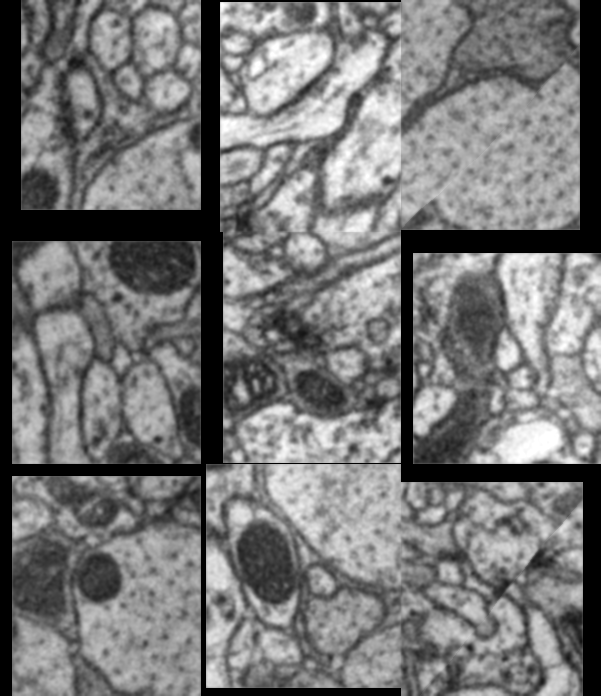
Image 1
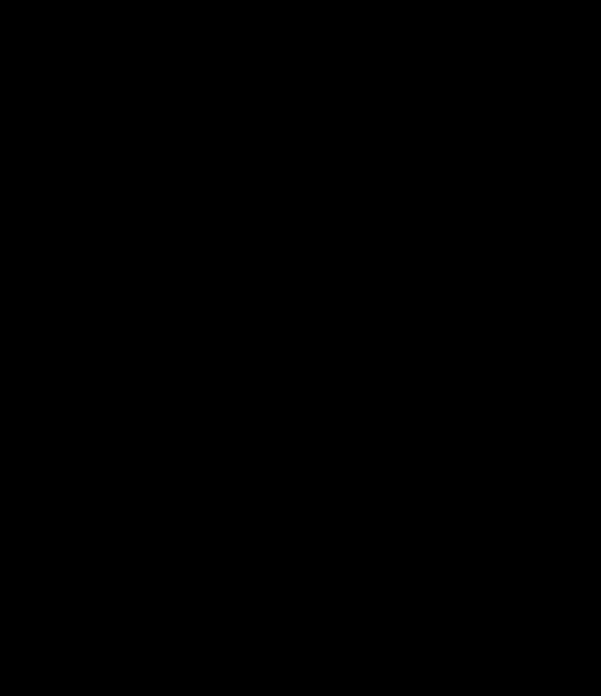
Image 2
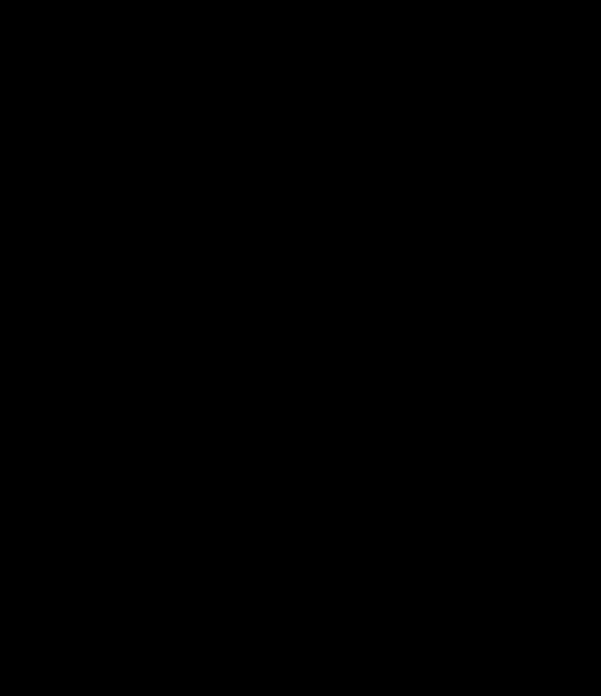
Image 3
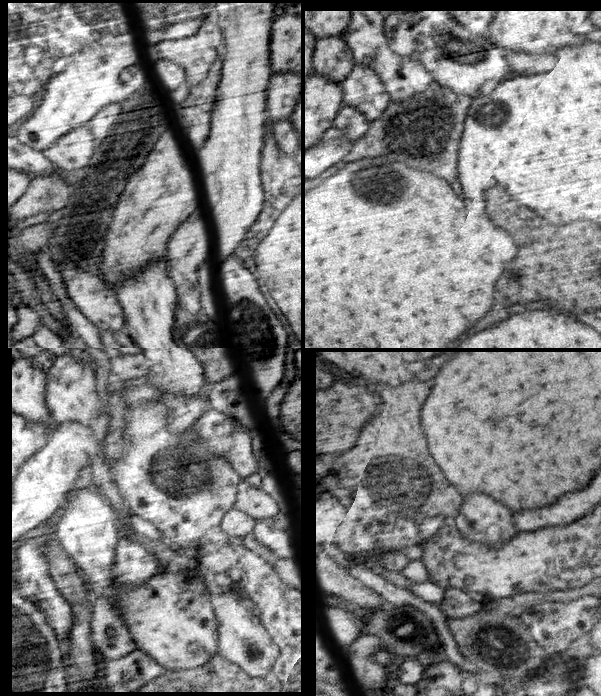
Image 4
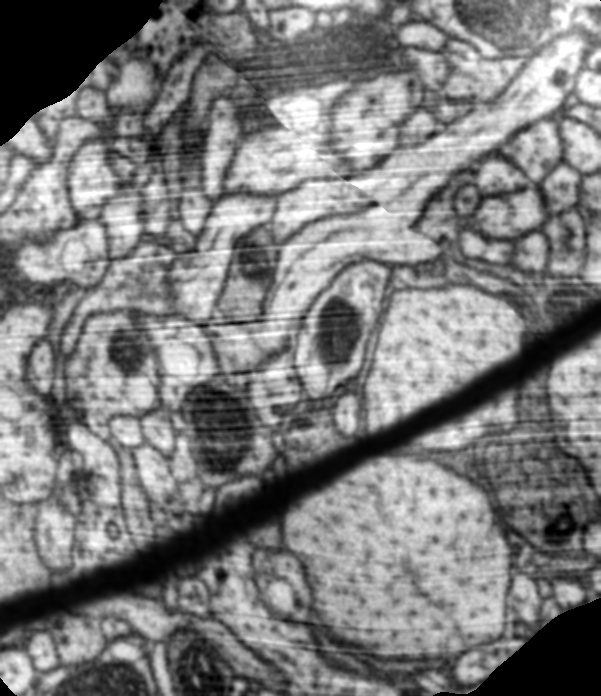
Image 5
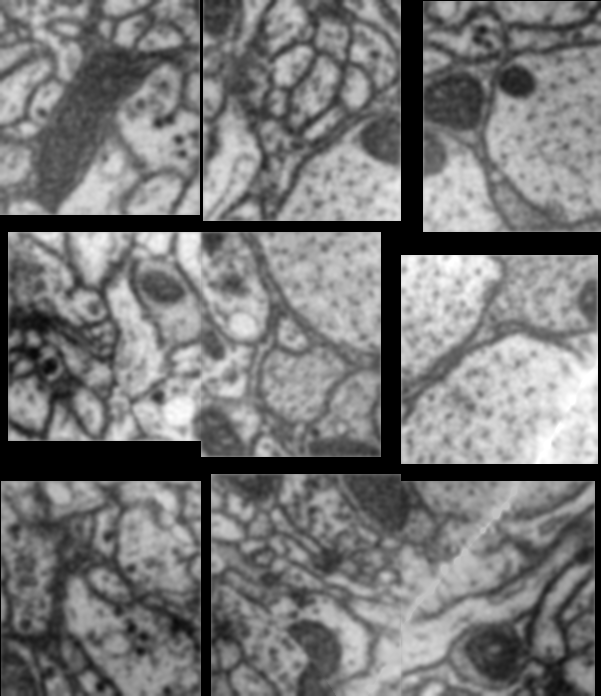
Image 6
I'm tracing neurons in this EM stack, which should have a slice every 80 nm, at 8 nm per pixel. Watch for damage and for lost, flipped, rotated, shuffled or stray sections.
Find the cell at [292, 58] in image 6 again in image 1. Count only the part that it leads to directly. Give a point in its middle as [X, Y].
[112, 36]

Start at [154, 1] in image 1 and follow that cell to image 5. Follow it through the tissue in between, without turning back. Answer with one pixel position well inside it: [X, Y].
[562, 190]

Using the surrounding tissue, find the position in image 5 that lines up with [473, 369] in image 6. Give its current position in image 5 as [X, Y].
[424, 486]

